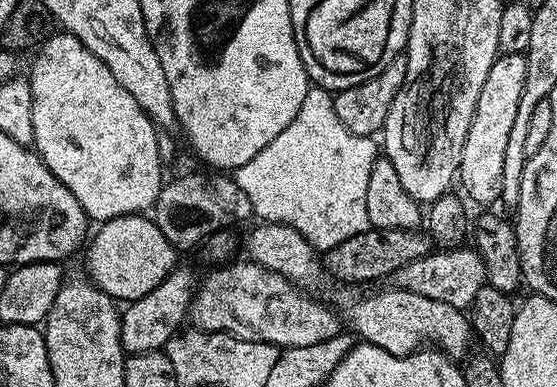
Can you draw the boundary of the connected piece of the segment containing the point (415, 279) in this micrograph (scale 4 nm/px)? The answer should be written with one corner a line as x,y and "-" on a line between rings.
440,248
418,260
410,260
410,264
402,264
402,268
398,268
398,272
392,274
390,282
395,289
418,292
418,296
426,296
429,300
440,300
442,304
450,304
454,308
467,311
474,296
478,296
478,288
486,285
487,276
484,262
476,249

